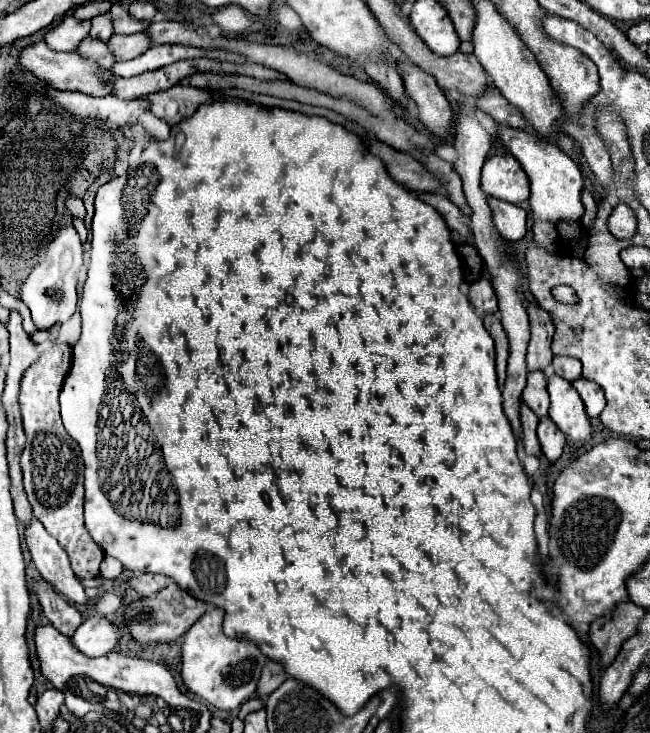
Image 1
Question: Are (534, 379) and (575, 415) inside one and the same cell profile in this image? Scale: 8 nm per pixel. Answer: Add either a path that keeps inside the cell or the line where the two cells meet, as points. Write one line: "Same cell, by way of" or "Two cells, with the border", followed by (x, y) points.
Two cells, with the border (546, 373), (547, 392), (550, 400), (548, 416)

